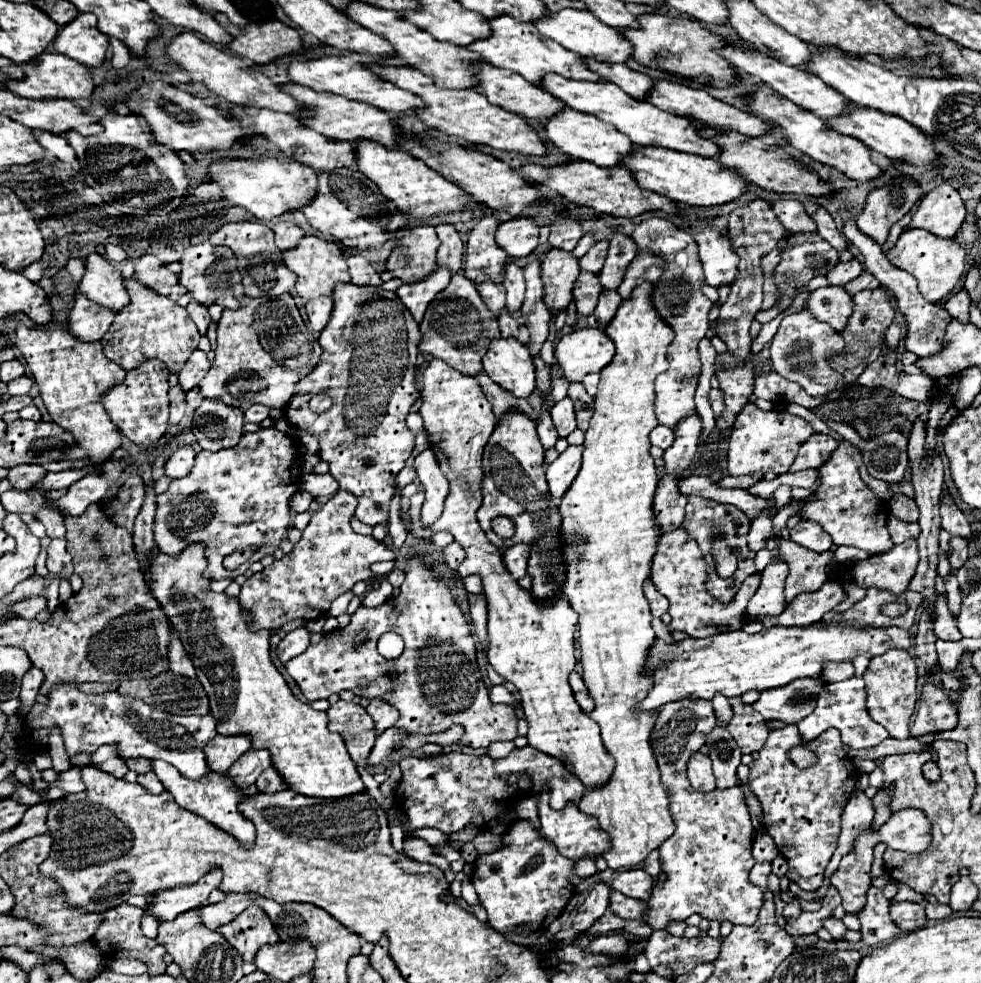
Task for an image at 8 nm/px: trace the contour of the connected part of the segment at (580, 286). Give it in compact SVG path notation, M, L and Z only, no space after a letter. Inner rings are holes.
M579 273L579 279L575 281L575 289L573 289L573 297L577 303L577 313L587 317L593 313L595 305L597 305L597 297L603 291L601 283L599 283L599 275L597 273Z

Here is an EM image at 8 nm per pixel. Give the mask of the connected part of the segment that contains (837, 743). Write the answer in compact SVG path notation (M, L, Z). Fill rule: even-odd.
M797 725L773 729L759 751L759 759L753 761L749 769L749 787L761 803L763 827L789 863L787 877L805 891L819 889L825 867L837 847L843 807L855 791L855 765L847 757L837 729L827 729L813 741L803 741ZM797 745L815 753L817 763L807 769L795 767L787 751Z

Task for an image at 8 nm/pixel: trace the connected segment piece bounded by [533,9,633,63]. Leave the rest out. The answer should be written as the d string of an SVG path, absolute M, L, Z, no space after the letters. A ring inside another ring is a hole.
M561 9L557 13L545 13L545 15L547 17L541 17L539 21L533 21L533 25L539 29L539 33L557 41L565 49L583 55L583 57L591 57L591 59L605 61L605 63L623 63L633 51L631 43L627 39L623 39L621 33L615 27L609 27L609 25L601 23L589 11Z

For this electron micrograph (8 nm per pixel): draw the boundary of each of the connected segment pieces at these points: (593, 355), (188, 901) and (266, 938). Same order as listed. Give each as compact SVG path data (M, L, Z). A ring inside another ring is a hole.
M575 329L563 335L555 345L555 359L569 383L581 381L589 373L599 373L615 355L613 341L601 329Z
M215 867L209 873L205 873L193 885L181 885L181 887L175 887L175 889L155 893L151 913L157 919L171 921L171 919L175 919L177 915L181 915L181 913L185 913L189 909L203 907L207 903L209 893L221 885L221 877L223 877L221 869Z
M247 907L231 923L219 925L217 931L227 939L231 947L239 951L245 963L253 963L257 951L263 945L279 943L269 917L259 907Z

